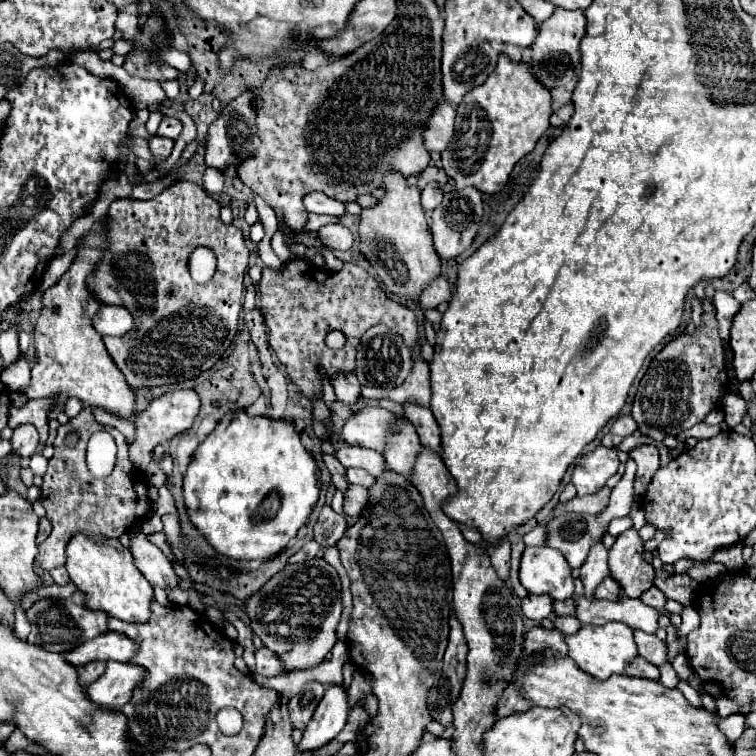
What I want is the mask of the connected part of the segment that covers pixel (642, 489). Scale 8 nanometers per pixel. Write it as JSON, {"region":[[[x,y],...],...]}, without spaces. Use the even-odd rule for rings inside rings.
{"region":[[[637,446],[629,452],[629,456],[637,462],[637,476],[633,488],[635,488],[635,500],[639,502],[647,492],[647,486],[655,470],[659,468],[659,450],[655,446]]]}

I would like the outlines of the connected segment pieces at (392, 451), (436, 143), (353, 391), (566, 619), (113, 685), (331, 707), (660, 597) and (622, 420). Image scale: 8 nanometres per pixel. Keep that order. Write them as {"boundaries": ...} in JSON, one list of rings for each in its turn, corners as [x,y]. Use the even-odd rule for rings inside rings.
{"boundaries":[[[[405,424],[397,436],[391,436],[387,442],[387,448],[383,452],[385,462],[389,464],[389,470],[403,474],[405,478],[413,478],[413,464],[421,450],[419,436],[415,432],[415,426]]],[[[443,102],[435,108],[433,116],[427,122],[427,130],[423,132],[427,150],[435,150],[435,152],[447,150],[447,146],[451,144],[453,132],[455,132],[455,108]]],[[[339,374],[331,384],[335,388],[337,400],[341,404],[345,404],[347,408],[355,408],[359,404],[359,400],[363,398],[361,396],[361,384],[359,384],[355,374]]],[[[557,616],[553,624],[555,624],[563,634],[573,634],[573,632],[577,632],[577,630],[581,628],[581,622],[579,622],[577,618],[573,618],[573,616]]],[[[107,662],[105,674],[87,688],[87,694],[91,700],[99,702],[101,706],[121,708],[129,702],[135,686],[143,684],[145,676],[147,670],[141,670],[141,666]]],[[[341,684],[329,686],[311,722],[305,726],[303,740],[297,744],[297,748],[299,750],[321,748],[345,728],[347,716],[349,716],[347,686],[341,686]]],[[[657,586],[649,588],[647,592],[643,592],[643,594],[641,594],[641,600],[643,600],[645,604],[657,608],[661,614],[665,614],[665,602],[667,602],[667,598],[665,598],[665,594],[663,594],[661,590],[657,590]]],[[[619,416],[615,422],[613,422],[613,426],[611,426],[611,432],[613,434],[619,434],[619,436],[629,436],[629,434],[633,434],[637,430],[637,422],[631,418],[631,416]]]]}

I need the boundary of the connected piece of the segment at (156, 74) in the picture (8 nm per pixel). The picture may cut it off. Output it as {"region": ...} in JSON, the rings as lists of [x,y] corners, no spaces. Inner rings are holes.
{"region":[[[153,10],[143,28],[139,28],[139,14],[131,14],[131,16],[119,16],[115,22],[115,30],[121,32],[121,38],[127,42],[133,42],[131,52],[125,56],[125,64],[123,68],[127,70],[129,76],[137,76],[137,78],[145,78],[145,80],[157,80],[157,82],[165,82],[165,80],[179,80],[179,70],[161,62],[161,60],[151,60],[151,54],[159,54],[165,52],[167,48],[171,48],[171,34],[169,34],[169,22],[165,20],[165,16],[161,16],[157,10]]]}

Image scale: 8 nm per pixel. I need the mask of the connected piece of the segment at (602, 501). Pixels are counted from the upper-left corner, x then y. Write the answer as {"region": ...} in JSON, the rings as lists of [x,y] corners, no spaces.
{"region":[[[603,486],[597,494],[589,494],[583,498],[575,496],[573,500],[569,500],[565,504],[557,504],[553,508],[553,516],[565,514],[565,512],[579,512],[579,514],[595,514],[597,510],[601,512],[603,506],[607,506],[607,502],[609,502],[609,494],[611,494],[611,488]]]}

